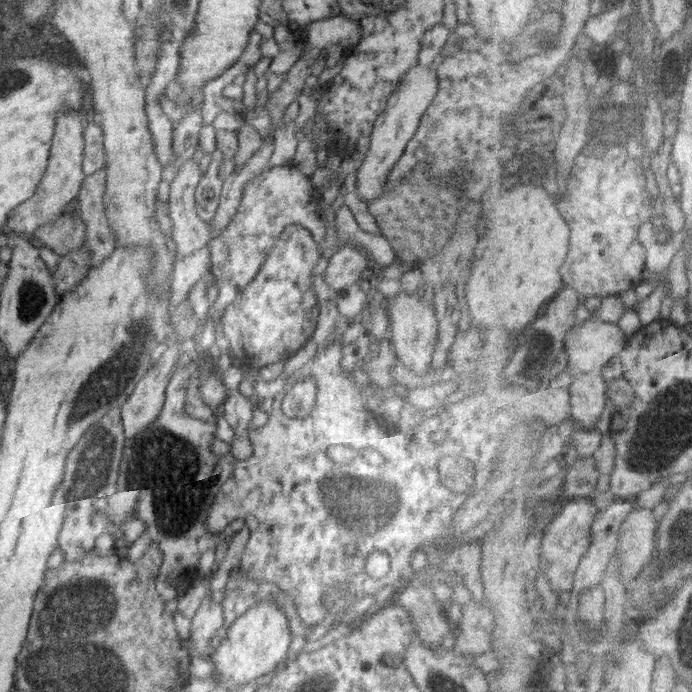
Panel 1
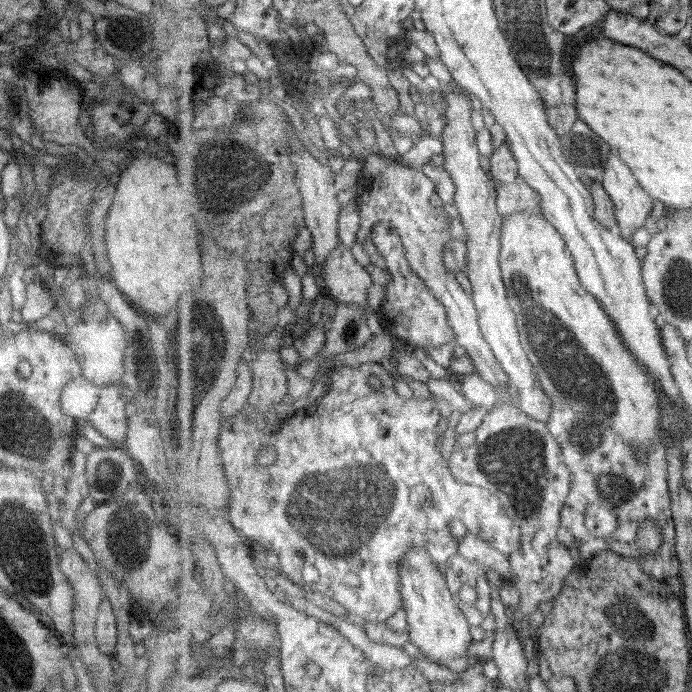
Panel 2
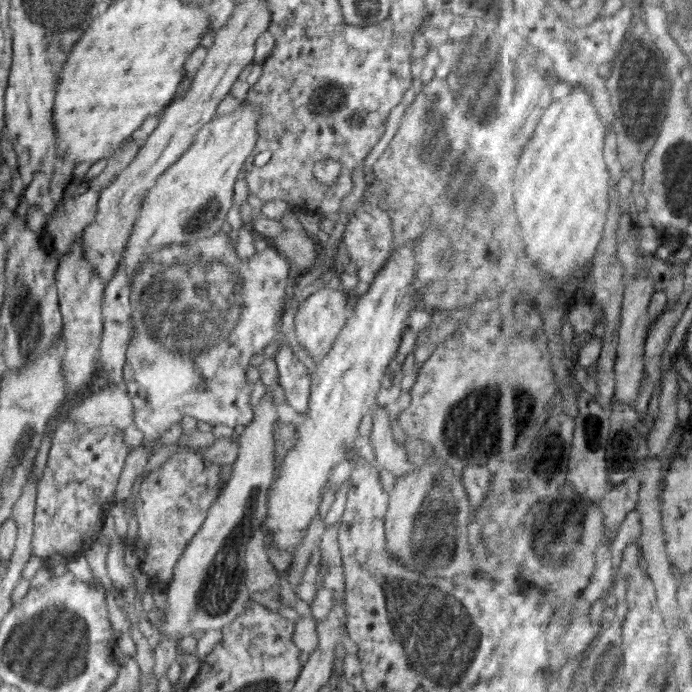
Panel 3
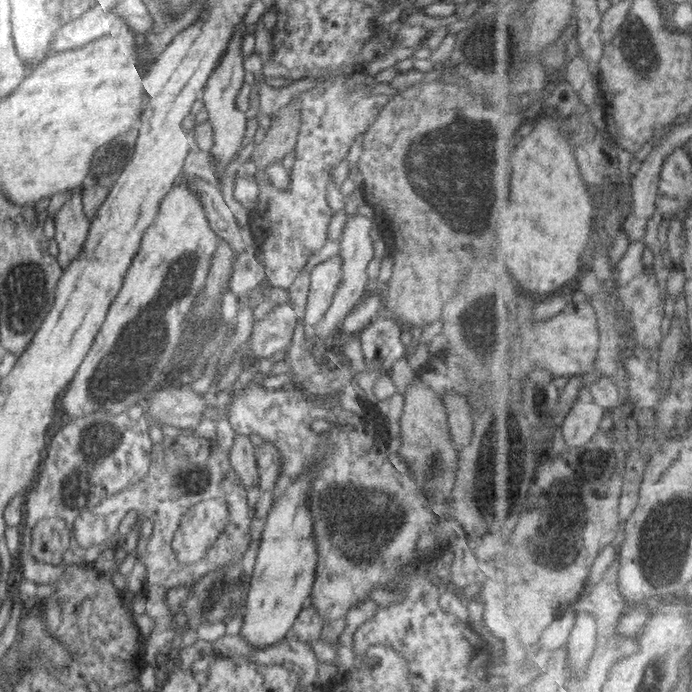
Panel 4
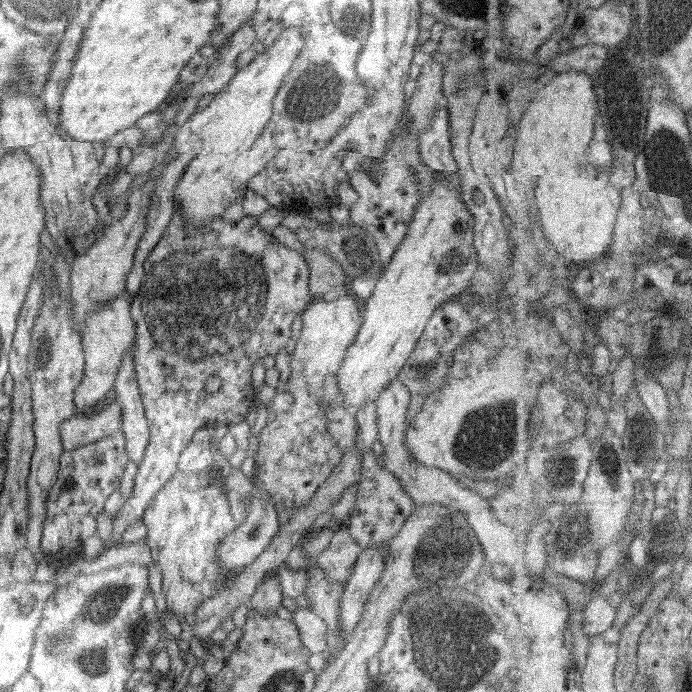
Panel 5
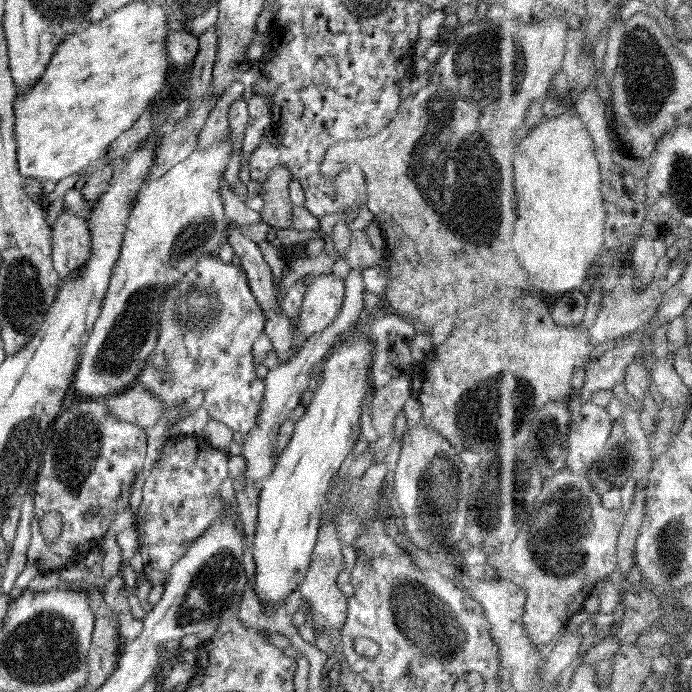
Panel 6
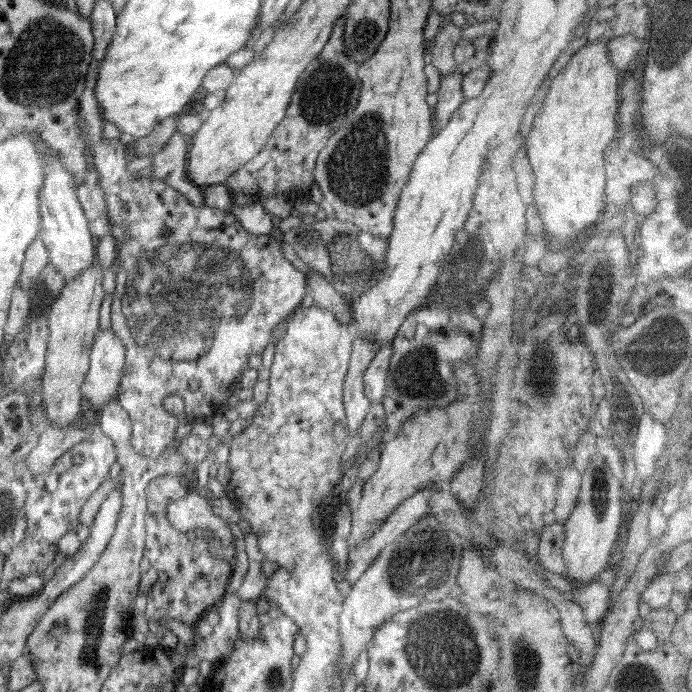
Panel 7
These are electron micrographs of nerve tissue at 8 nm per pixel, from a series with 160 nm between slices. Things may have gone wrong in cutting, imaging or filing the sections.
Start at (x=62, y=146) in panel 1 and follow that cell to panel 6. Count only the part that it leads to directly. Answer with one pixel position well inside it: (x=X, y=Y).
(x=71, y=240)

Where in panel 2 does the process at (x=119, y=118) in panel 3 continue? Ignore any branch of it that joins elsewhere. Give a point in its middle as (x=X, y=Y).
(x=680, y=143)

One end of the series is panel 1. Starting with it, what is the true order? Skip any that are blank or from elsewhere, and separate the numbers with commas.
1, 2, 4, 6, 3, 5, 7

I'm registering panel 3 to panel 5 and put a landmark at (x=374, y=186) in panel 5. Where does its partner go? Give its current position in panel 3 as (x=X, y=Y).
(x=360, y=185)

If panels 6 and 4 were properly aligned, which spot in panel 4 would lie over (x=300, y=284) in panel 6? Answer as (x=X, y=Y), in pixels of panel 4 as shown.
(x=294, y=276)

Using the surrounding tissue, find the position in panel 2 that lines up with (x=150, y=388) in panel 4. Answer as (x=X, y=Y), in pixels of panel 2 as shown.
(x=547, y=380)

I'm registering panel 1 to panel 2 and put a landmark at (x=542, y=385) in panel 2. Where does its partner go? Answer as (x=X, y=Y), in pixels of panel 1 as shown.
(x=137, y=389)

